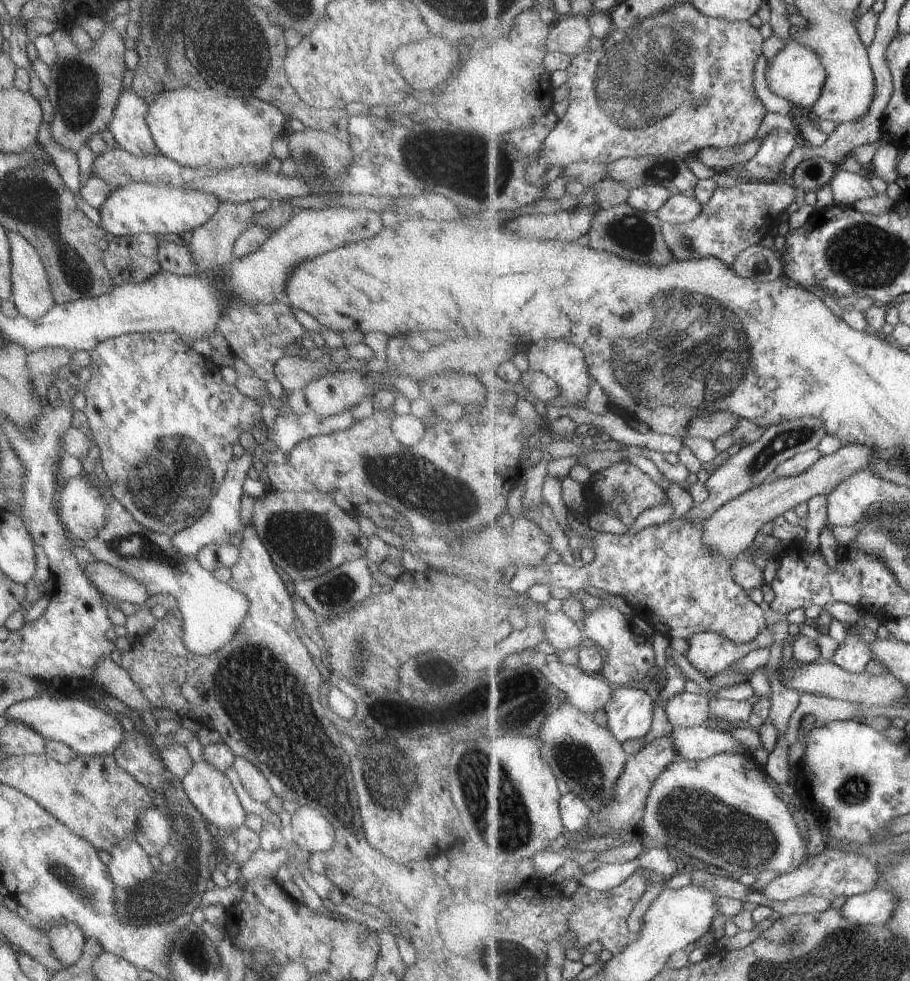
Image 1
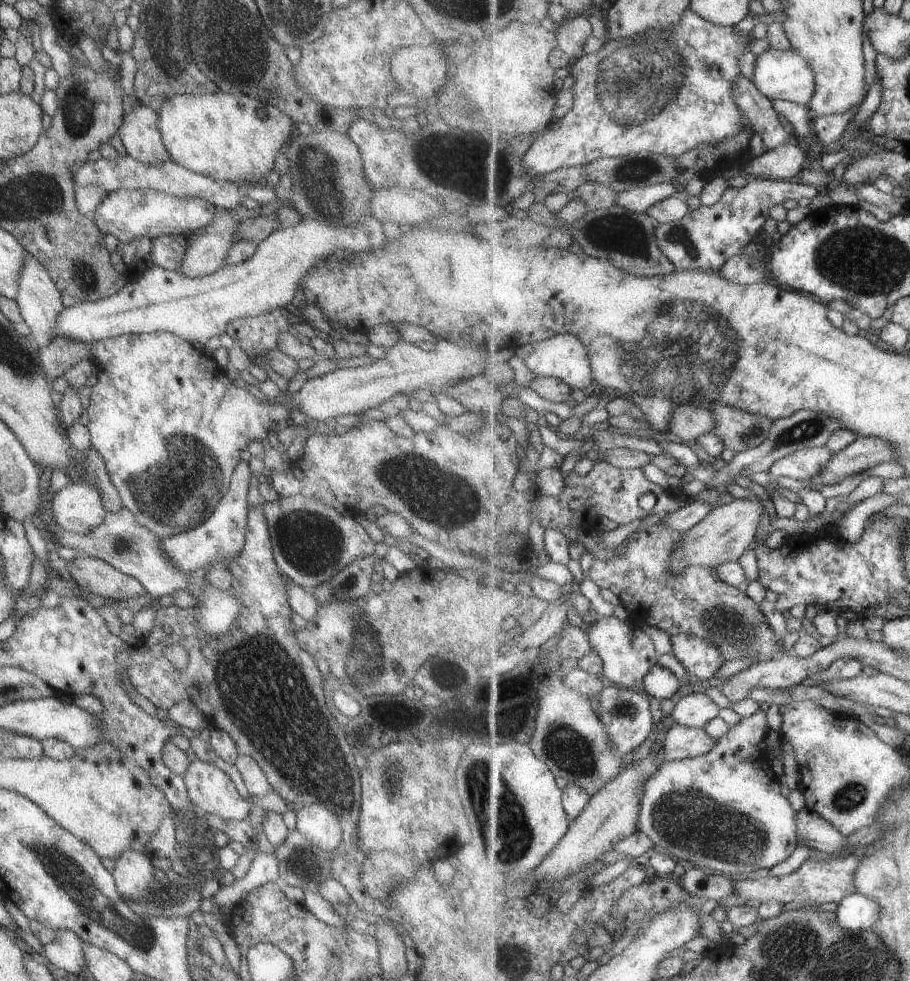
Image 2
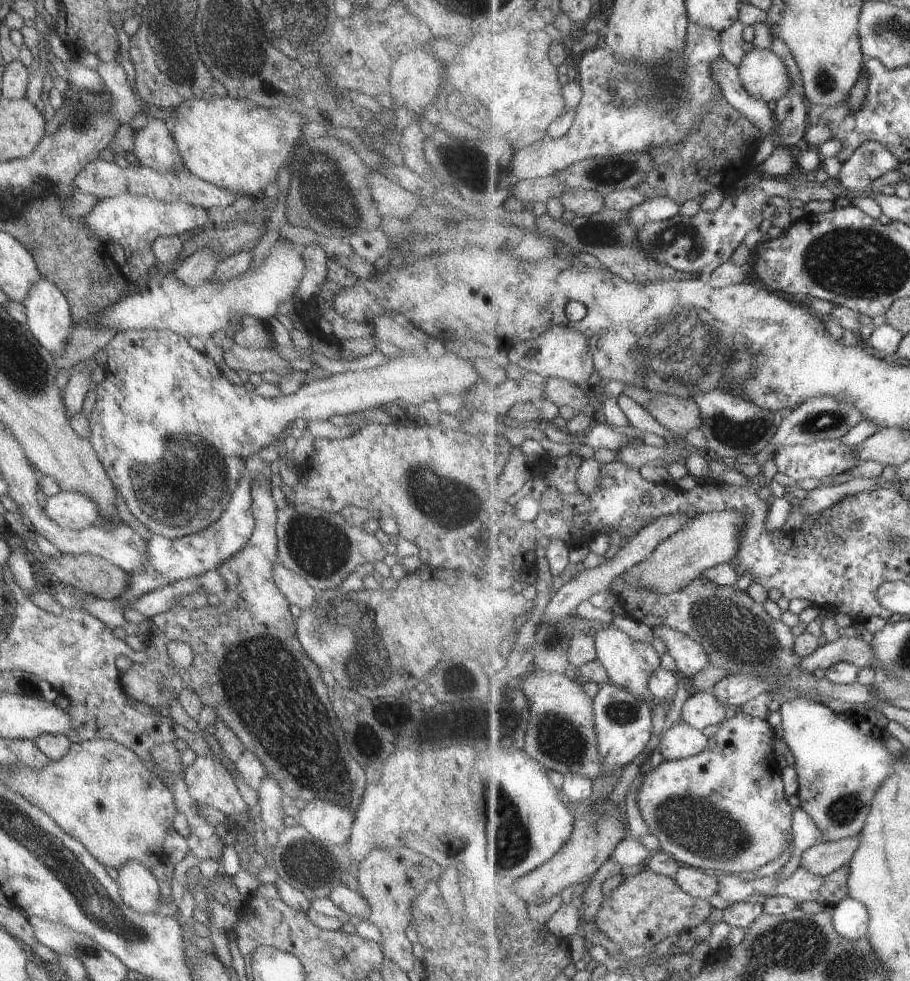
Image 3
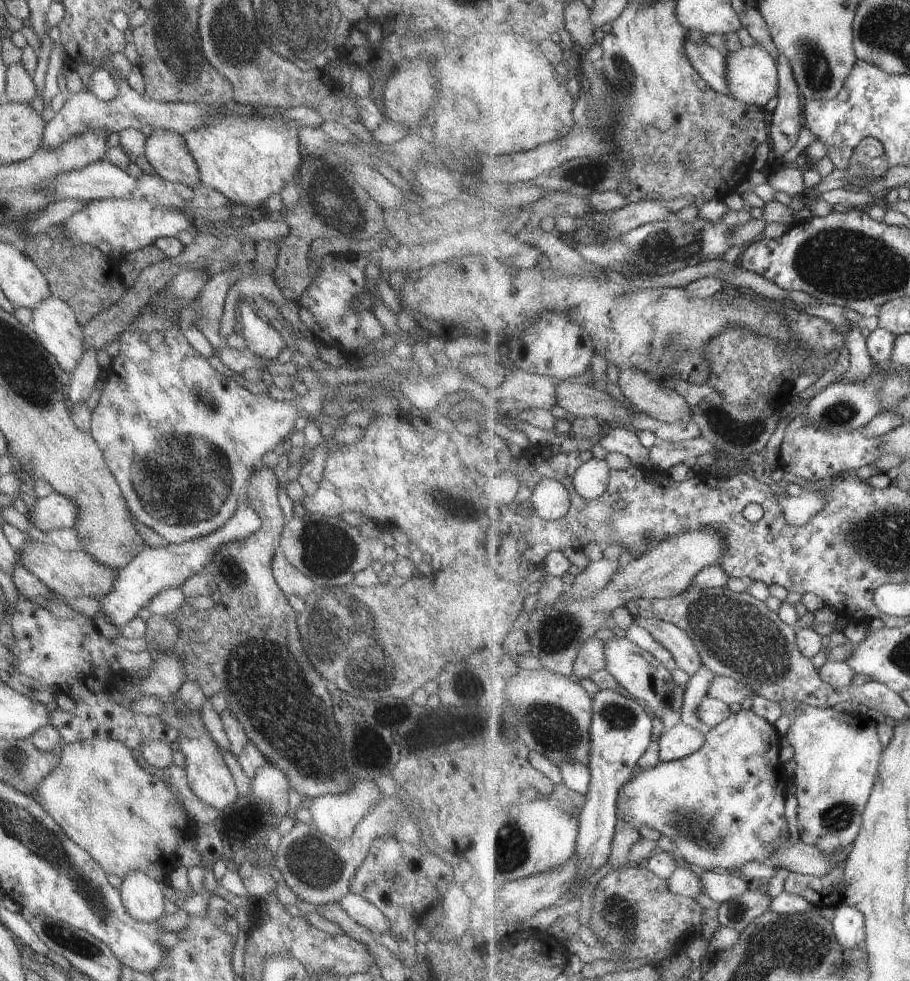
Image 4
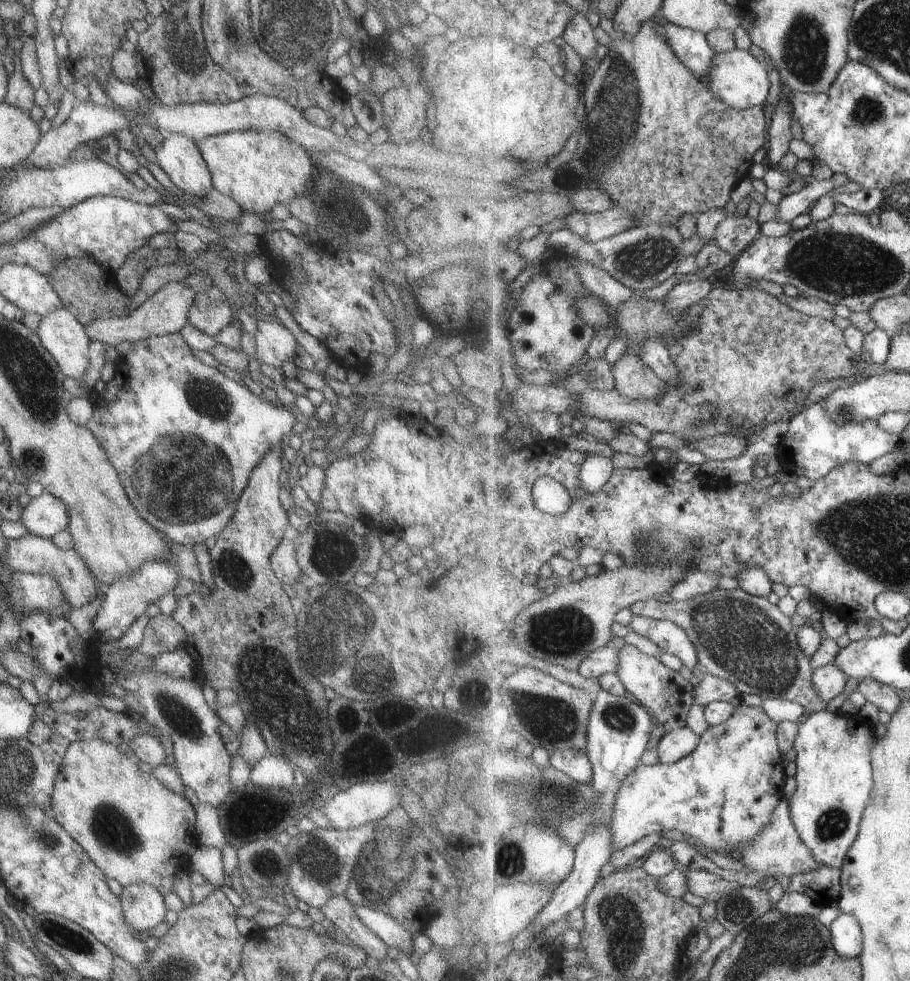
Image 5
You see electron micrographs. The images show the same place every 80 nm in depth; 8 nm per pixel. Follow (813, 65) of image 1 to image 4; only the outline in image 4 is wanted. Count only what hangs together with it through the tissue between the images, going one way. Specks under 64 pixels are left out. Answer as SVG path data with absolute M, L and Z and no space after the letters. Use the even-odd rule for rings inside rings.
M763 46L741 47L726 57L726 85L730 96L746 105L755 105L760 109L773 96L778 96L778 63Z

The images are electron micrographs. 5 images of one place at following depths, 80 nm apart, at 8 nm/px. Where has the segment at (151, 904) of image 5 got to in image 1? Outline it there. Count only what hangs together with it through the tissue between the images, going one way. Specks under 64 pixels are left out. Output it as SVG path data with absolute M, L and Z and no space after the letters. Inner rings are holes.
M121 838L109 850L109 863L105 868L113 885L120 888L133 888L153 875L145 850L131 838Z

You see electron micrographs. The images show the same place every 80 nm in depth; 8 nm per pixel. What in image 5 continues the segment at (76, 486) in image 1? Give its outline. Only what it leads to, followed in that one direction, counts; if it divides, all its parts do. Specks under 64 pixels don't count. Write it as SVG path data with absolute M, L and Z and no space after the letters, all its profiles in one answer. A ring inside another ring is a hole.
M44 490L29 499L27 505L21 509L18 521L30 535L48 539L66 528L67 519L64 504Z

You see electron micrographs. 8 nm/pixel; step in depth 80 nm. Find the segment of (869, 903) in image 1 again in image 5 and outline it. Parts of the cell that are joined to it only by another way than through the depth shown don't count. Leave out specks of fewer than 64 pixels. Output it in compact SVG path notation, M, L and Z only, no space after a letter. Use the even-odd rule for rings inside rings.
M840 913L830 926L834 946L841 956L854 959L863 952L864 932L856 916Z

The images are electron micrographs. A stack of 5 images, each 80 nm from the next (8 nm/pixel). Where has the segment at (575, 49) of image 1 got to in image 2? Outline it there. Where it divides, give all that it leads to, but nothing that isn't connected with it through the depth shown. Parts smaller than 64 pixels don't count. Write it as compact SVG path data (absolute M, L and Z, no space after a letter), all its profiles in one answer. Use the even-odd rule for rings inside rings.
M583 16L568 17L564 24L556 27L555 34L558 38L558 46L564 50L573 60L583 56L583 44L593 35L591 21Z

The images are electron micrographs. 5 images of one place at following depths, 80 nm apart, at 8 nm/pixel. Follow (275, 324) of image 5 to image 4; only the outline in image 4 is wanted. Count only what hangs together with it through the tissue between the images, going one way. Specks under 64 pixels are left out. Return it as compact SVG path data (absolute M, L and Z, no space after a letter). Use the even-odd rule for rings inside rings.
M243 310L240 322L242 325L239 326L239 330L247 342L247 348L263 361L269 363L281 350L289 346L289 342L285 342L285 338L282 338L272 325L266 325L261 318L254 316L248 310Z

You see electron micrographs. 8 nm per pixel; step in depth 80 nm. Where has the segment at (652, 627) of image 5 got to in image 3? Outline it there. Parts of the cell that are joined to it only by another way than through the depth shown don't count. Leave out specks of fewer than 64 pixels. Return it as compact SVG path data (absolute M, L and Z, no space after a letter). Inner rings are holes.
M657 625L651 629L666 645L666 652L675 660L677 670L683 676L693 678L712 663L705 647L688 634L673 627Z

